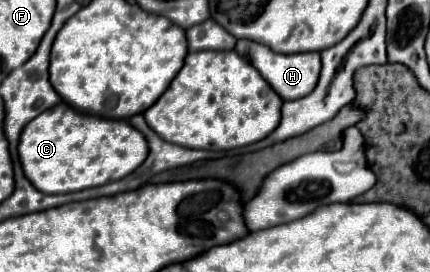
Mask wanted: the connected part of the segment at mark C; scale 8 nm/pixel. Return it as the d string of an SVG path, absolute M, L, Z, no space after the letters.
M65 102L33 118L19 144L23 172L43 194L67 194L103 186L131 174L147 158L147 140L127 120L83 114Z

